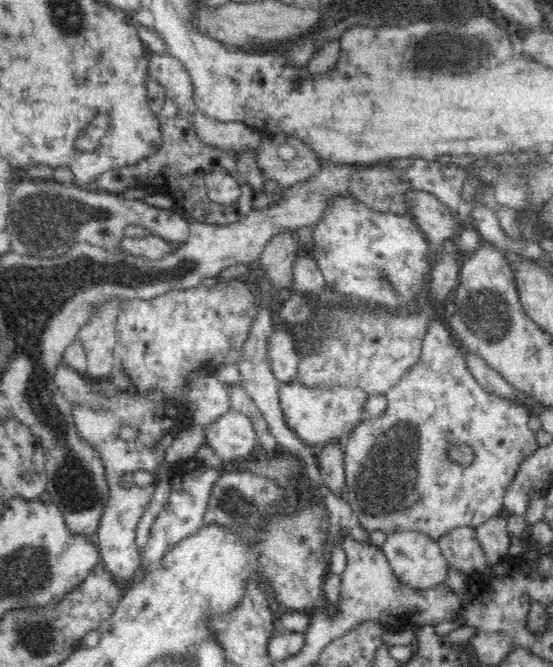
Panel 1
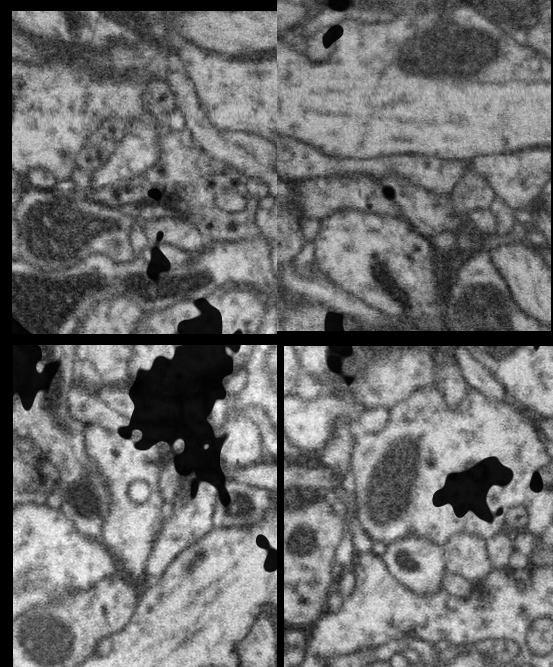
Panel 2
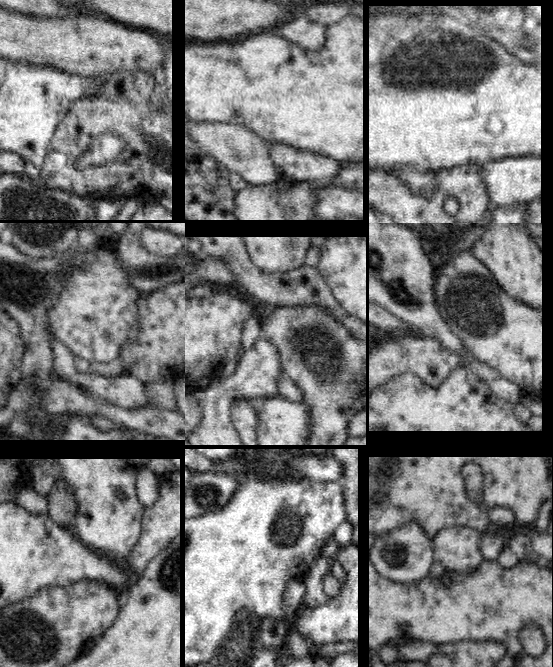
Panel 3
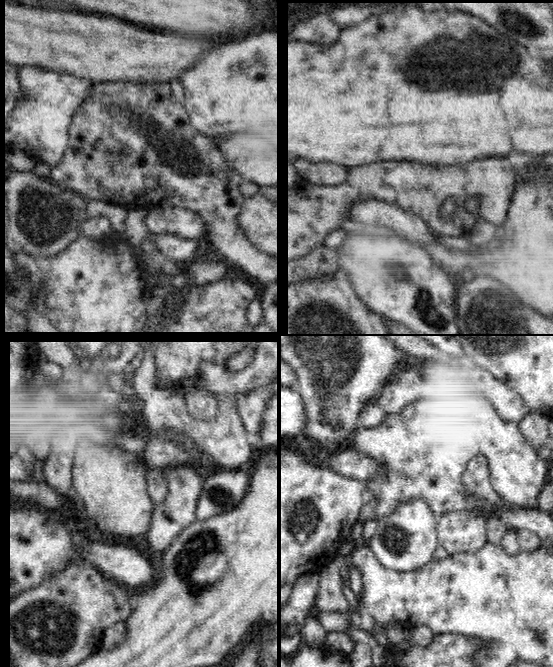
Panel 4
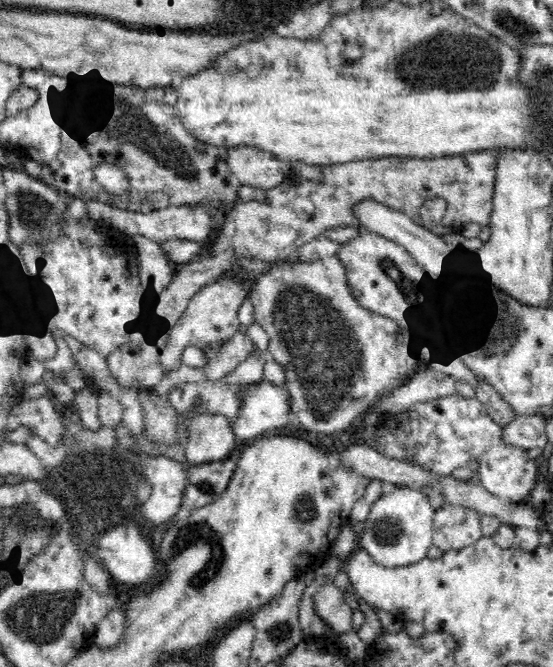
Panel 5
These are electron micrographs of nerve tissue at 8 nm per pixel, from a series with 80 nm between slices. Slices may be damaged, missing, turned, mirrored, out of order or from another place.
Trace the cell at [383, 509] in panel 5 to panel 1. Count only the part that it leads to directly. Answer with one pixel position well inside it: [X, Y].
[416, 558]

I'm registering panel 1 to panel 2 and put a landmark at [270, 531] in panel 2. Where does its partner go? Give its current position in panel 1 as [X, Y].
[257, 520]

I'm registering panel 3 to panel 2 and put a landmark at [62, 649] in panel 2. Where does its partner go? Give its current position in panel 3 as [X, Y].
[44, 652]

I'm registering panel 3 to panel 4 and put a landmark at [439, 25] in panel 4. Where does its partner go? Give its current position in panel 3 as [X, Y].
[415, 27]

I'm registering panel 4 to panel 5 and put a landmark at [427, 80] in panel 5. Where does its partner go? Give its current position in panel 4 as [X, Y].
[438, 83]

